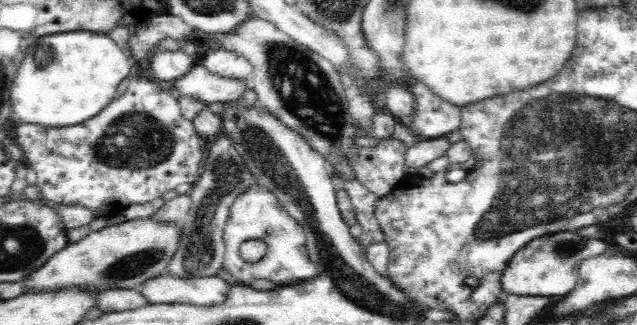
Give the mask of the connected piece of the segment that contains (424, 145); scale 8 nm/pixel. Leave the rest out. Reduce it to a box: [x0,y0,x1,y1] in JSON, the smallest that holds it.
[405,137,452,174]

